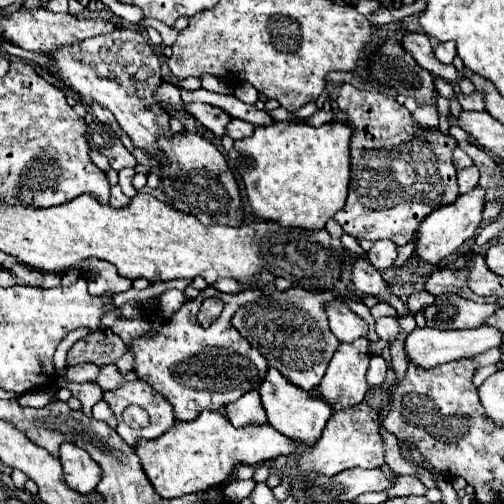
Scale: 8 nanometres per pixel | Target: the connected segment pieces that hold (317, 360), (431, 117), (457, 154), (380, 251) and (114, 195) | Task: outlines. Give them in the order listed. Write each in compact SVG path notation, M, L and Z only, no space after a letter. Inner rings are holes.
M275 284L261 286L263 296L257 302L241 306L233 318L233 328L257 348L269 366L277 368L287 380L303 390L315 390L325 374L325 368L335 354L339 340L333 336L327 324L325 302L333 300L331 292L309 292L305 288L277 290Z
M407 100L405 108L411 112L411 116L419 128L423 128L423 130L439 128L439 114L437 114L435 106L429 106L429 104L419 106L419 104L415 104L415 100Z
M459 147L453 152L453 164L457 170L468 168L473 165L472 159Z
M377 240L375 246L367 252L367 258L377 270L391 268L397 258L397 246L391 244L391 240Z
M115 184L115 186L111 186L111 198L109 198L109 206L113 206L113 208L123 208L123 206L127 206L129 204L129 198L121 192L121 188L119 188L119 184Z

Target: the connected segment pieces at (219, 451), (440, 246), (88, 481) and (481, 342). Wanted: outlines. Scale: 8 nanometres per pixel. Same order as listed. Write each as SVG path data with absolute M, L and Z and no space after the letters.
M203 410L193 422L175 422L163 436L155 440L141 440L135 448L141 458L143 470L151 480L155 492L161 498L179 498L191 492L207 492L211 488L223 486L235 474L237 464L257 466L277 456L289 456L297 450L297 440L287 440L281 432L271 428L271 424L245 424L243 428L233 428L233 424L213 410Z
M477 186L477 188L469 190L467 194L461 194L455 200L455 204L445 204L443 208L433 210L431 216L427 216L427 220L423 220L423 224L421 224L419 242L415 244L415 254L429 264L437 264L439 260L451 256L465 240L473 238L477 226L481 224L483 206L485 206L485 190L481 186Z
M63 444L59 460L63 464L63 478L69 488L79 494L91 494L95 490L101 480L101 468L83 448L77 448L75 444Z
M479 326L473 330L435 330L435 328L415 328L405 340L405 354L407 360L419 368L435 368L439 364L459 360L459 358L473 358L493 346L501 346L503 334L491 326Z

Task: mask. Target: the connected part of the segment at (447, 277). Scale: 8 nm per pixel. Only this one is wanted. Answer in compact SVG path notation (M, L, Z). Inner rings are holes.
M435 270L427 280L425 280L425 286L423 290L433 294L433 296L439 296L439 294L447 294L447 292L455 292L463 298L469 298L469 300L475 300L475 302L487 302L479 296L475 296L471 290L467 290L467 270L465 272L455 272L455 270Z

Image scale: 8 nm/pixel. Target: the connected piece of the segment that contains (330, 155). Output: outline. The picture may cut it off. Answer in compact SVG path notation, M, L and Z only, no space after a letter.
M275 122L269 126L257 126L251 136L233 144L229 152L229 160L239 170L251 210L261 220L273 220L287 228L307 228L321 230L327 220L331 220L347 200L349 188L349 142L351 142L353 126L349 122L327 122L319 128L313 128L307 122Z

